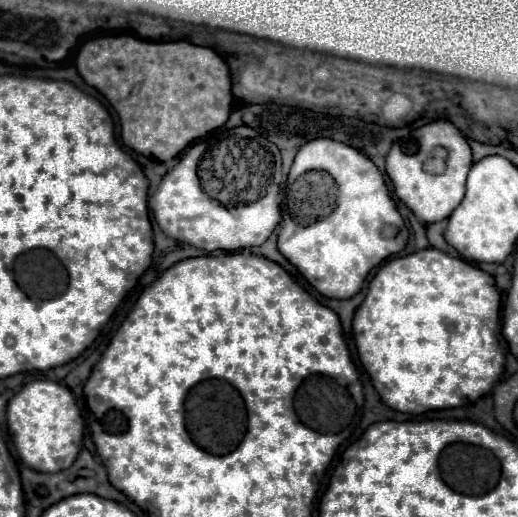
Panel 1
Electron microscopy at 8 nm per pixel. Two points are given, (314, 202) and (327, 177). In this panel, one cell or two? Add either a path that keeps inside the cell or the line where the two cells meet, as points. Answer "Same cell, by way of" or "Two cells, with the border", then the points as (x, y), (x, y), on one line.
Same cell, by way of (321, 189)

